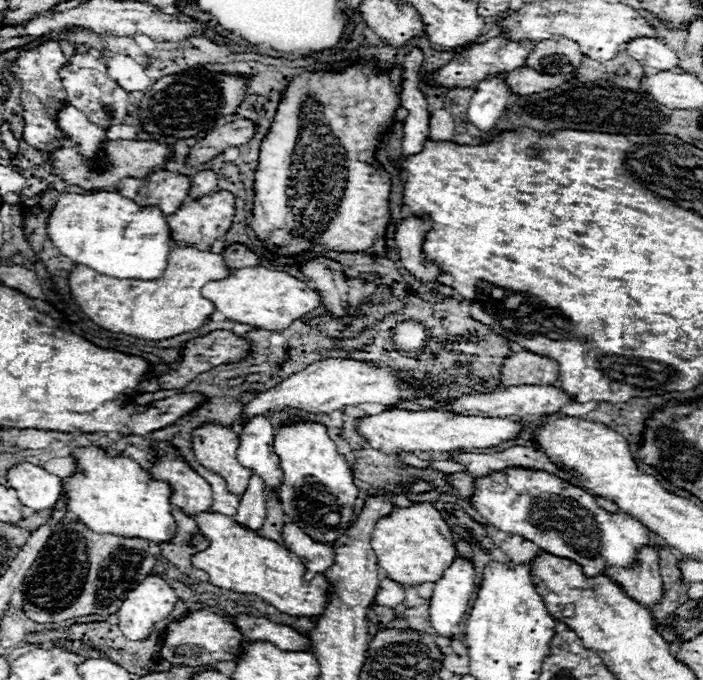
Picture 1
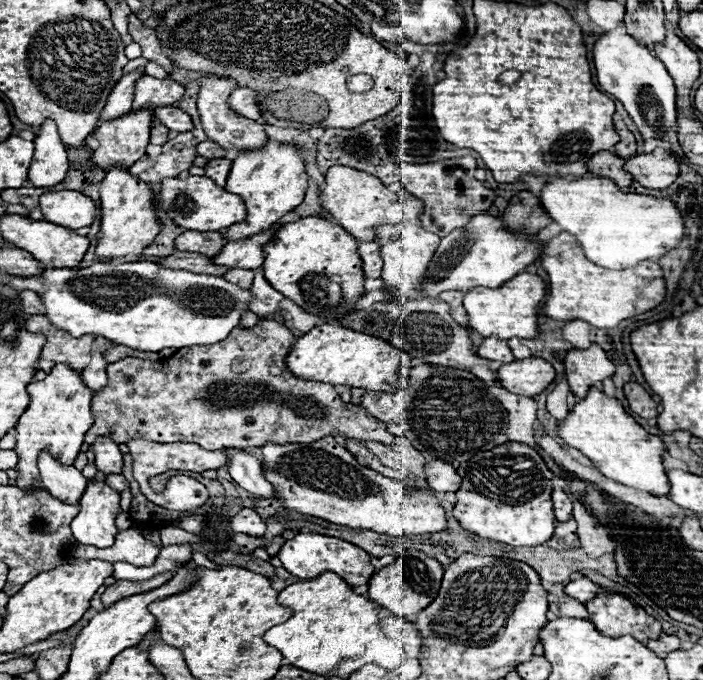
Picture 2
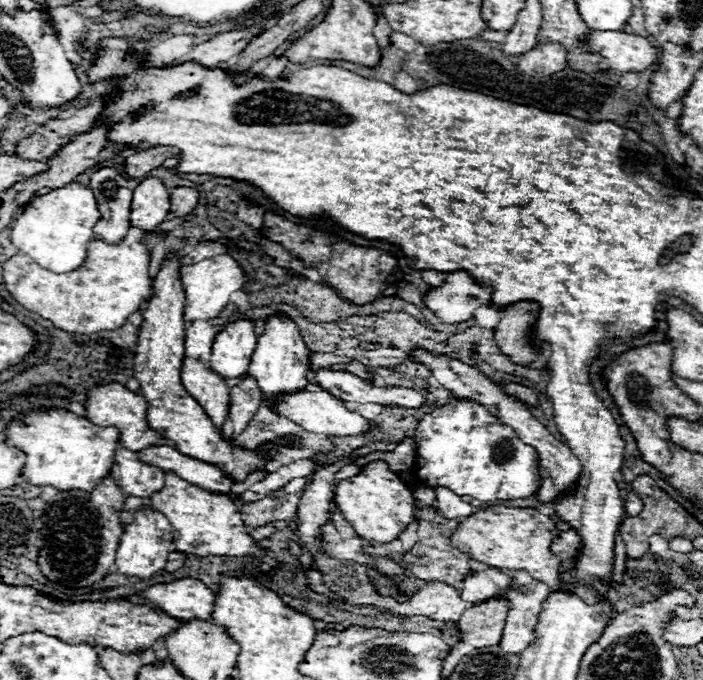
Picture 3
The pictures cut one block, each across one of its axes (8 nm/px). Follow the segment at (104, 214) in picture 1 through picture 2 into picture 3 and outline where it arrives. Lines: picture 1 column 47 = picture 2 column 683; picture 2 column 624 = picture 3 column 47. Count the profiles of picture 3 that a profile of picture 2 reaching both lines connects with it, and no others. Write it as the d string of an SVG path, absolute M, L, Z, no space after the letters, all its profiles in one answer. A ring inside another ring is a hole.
M72 182L68 186L50 190L48 194L36 196L26 204L12 228L12 244L16 244L20 254L30 256L36 260L36 264L56 274L72 272L84 264L88 256L88 242L96 240L92 228L98 220L100 210L90 188Z

